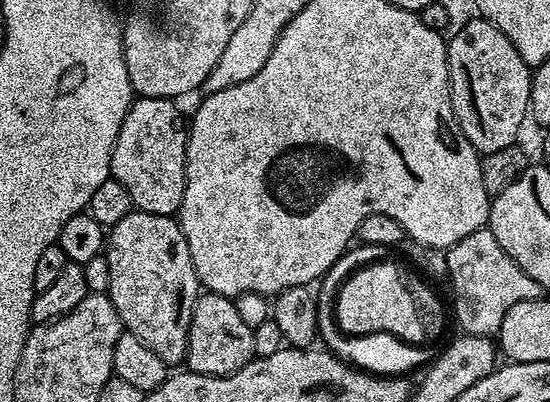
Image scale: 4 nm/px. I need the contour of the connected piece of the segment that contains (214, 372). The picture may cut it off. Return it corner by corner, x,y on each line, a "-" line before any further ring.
208,290
202,291
193,303
191,314
189,341
184,358
188,371
208,376
226,376
247,366
253,357
253,330
243,323
243,318
239,318
233,300

